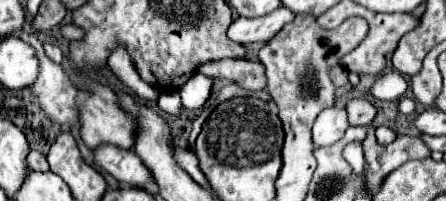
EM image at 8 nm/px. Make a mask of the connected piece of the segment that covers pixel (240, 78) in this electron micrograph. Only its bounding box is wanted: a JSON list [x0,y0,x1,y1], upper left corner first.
[197,59,265,91]

